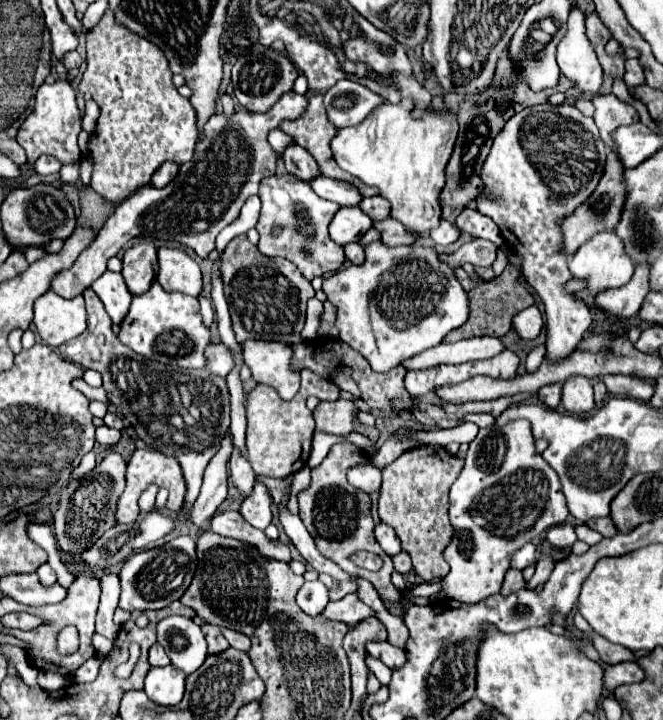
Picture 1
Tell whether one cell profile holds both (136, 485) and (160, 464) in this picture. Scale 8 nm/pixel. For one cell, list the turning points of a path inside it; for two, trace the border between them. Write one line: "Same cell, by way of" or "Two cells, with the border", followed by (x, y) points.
Same cell, by way of (147, 476)

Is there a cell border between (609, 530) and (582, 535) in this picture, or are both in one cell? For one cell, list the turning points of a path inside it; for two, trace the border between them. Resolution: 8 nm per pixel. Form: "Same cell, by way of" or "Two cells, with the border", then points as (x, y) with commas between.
Two cells, with the border (585, 524), (588, 528), (598, 531), (604, 538)

